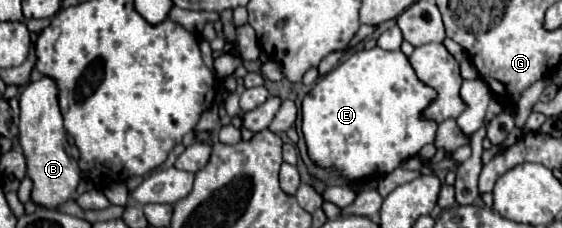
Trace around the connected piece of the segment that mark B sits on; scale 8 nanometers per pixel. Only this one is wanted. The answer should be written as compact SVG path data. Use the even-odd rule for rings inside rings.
M38 76L38 80L32 80L20 90L18 96L20 102L20 126L18 126L18 138L24 150L24 156L28 160L28 176L34 182L32 200L46 208L56 208L58 204L66 202L74 196L76 186L80 182L82 170L78 168L78 162L68 152L68 140L62 126L62 114L58 108L58 86L56 80L48 76Z

